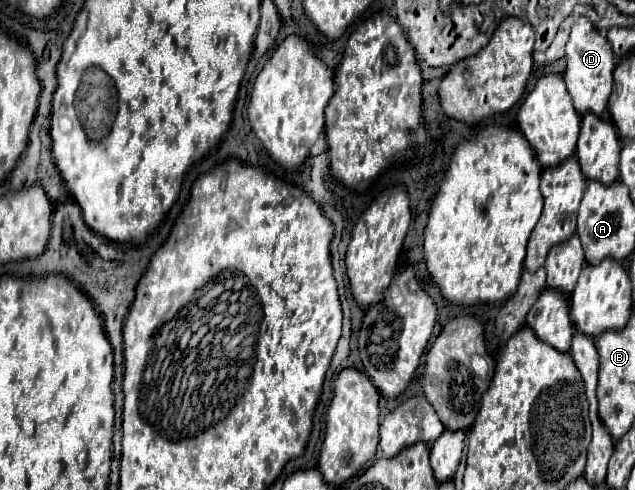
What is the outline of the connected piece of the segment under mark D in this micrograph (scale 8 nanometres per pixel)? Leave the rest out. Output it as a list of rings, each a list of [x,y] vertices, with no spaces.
[[[579,17],[579,21],[571,29],[571,37],[567,43],[567,69],[563,73],[577,113],[593,113],[601,117],[607,111],[607,101],[613,91],[613,71],[615,53],[609,47],[607,37],[587,17]]]

